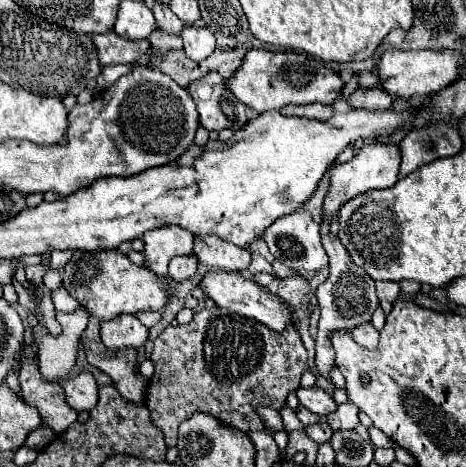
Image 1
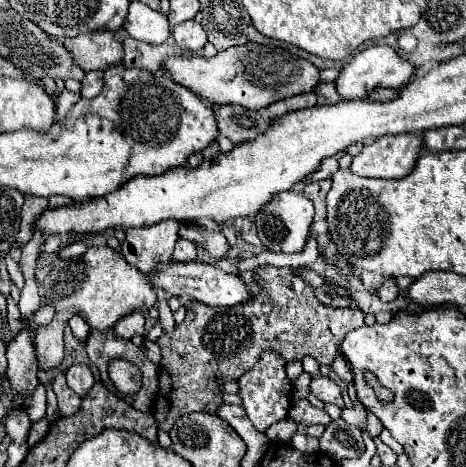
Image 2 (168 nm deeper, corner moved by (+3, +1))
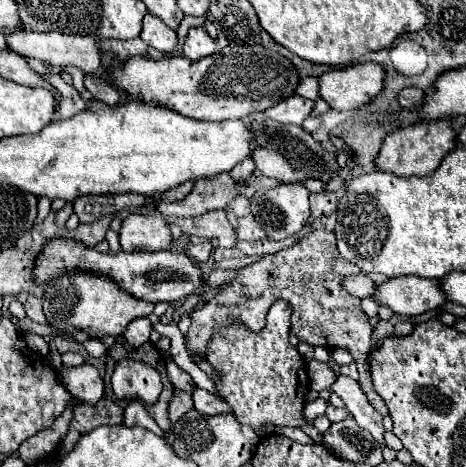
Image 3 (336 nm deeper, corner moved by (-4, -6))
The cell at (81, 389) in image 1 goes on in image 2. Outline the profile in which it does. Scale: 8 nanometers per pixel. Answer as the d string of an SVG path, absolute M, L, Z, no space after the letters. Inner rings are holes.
M71 365L67 369L67 385L79 395L79 397L85 397L85 393L93 387L95 379L93 379L93 373L87 365Z

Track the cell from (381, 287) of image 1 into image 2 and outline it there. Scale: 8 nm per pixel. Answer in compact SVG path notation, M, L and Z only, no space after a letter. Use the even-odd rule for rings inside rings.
M363 271L363 273L361 273L361 283L363 283L363 287L365 287L367 291L375 291L383 281L385 281L385 279L383 279L381 275L375 275L375 273L369 273L369 271Z

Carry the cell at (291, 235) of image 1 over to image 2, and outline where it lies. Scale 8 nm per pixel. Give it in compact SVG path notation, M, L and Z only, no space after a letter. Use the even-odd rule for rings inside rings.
M295 189L275 193L273 199L265 203L255 215L259 239L271 251L285 251L285 253L301 251L311 231L311 223L313 223L313 203L303 193L297 193Z

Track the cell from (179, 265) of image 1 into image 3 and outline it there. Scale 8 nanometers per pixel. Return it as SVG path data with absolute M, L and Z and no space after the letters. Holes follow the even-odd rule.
M200 242L200 244L188 244L186 246L186 254L192 258L192 260L196 260L196 262L206 262L208 258L210 258L210 250L212 250L212 244L210 242Z

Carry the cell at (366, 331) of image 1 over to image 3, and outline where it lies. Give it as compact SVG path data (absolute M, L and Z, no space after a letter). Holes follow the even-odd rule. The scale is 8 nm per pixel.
M314 230L308 238L300 240L298 244L270 254L256 264L250 264L240 270L240 274L226 284L214 300L206 302L202 308L194 310L192 326L186 340L188 356L204 356L208 350L208 340L216 334L216 330L226 328L228 324L242 322L250 332L262 332L266 324L268 308L276 300L286 300L292 304L292 334L310 344L312 348L324 346L326 350L344 348L352 354L354 360L362 360L370 354L372 348L372 326L368 316L360 308L360 298L352 296L344 286L342 280L346 276L358 274L360 268L338 254L336 236L330 230Z

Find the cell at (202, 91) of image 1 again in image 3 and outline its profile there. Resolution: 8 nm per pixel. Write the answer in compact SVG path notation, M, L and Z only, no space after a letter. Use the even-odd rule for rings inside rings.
M262 120L248 122L248 130L254 136L256 148L252 150L252 160L256 162L256 168L270 178L278 178L282 182L304 182L308 178L320 178L328 180L338 174L338 162L336 156L326 152L308 132L304 132L300 126L280 126L276 134L272 132L272 140L268 136L268 126Z

